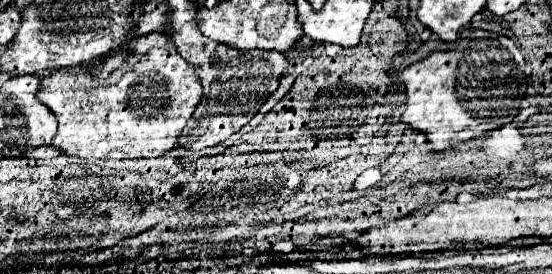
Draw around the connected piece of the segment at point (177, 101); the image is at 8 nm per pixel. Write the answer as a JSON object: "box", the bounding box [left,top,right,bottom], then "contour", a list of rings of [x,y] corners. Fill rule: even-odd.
{"box":[37,34,201,158],"contour":[[[165,34],[137,36],[131,56],[107,80],[89,78],[83,70],[55,70],[41,82],[37,98],[55,114],[59,128],[53,146],[79,158],[157,158],[177,146],[179,134],[201,100],[201,82],[195,66],[183,60]]]}

